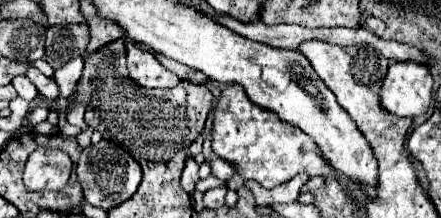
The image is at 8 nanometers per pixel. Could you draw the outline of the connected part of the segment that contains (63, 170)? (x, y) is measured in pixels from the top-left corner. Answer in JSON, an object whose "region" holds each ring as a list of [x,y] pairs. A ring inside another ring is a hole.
{"region":[[[39,148],[25,166],[25,186],[29,190],[61,190],[71,174],[71,160],[61,150]]]}

